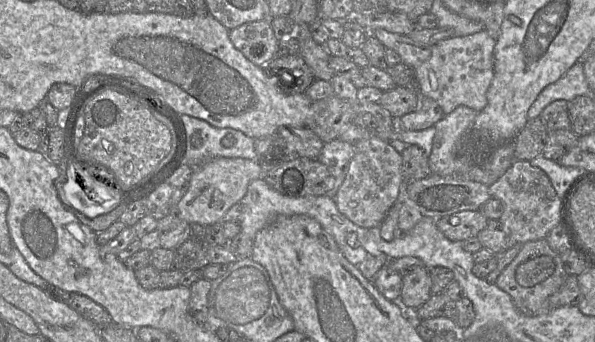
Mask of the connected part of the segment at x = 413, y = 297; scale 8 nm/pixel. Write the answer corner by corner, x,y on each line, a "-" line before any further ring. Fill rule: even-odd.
421,267
403,277
400,304
410,309
418,309
431,296
429,270

